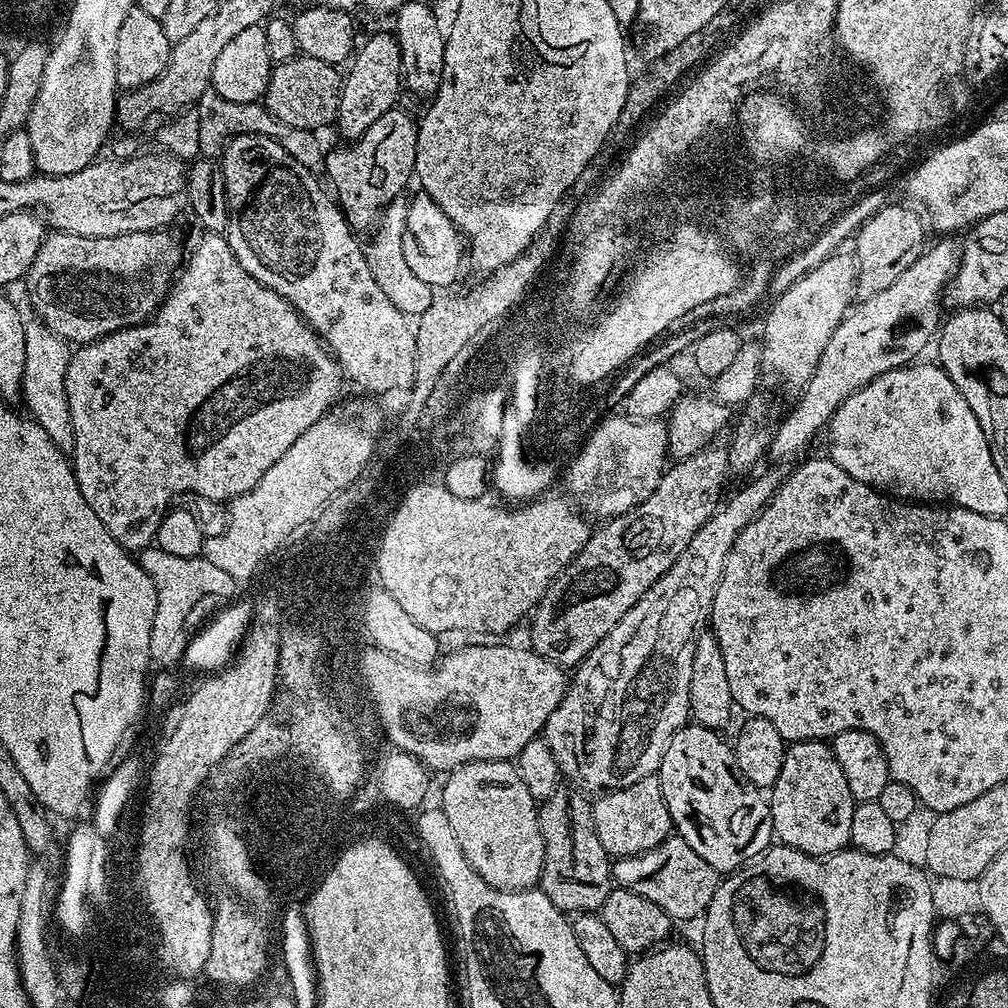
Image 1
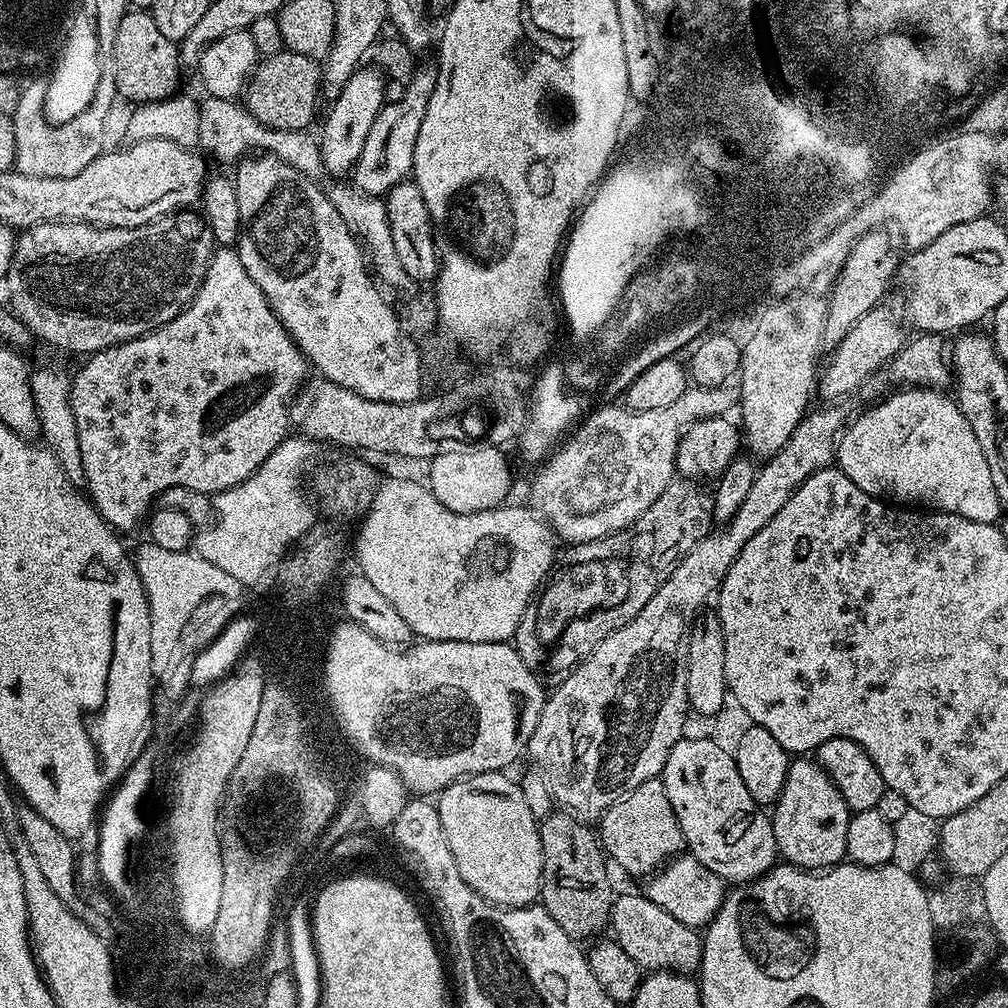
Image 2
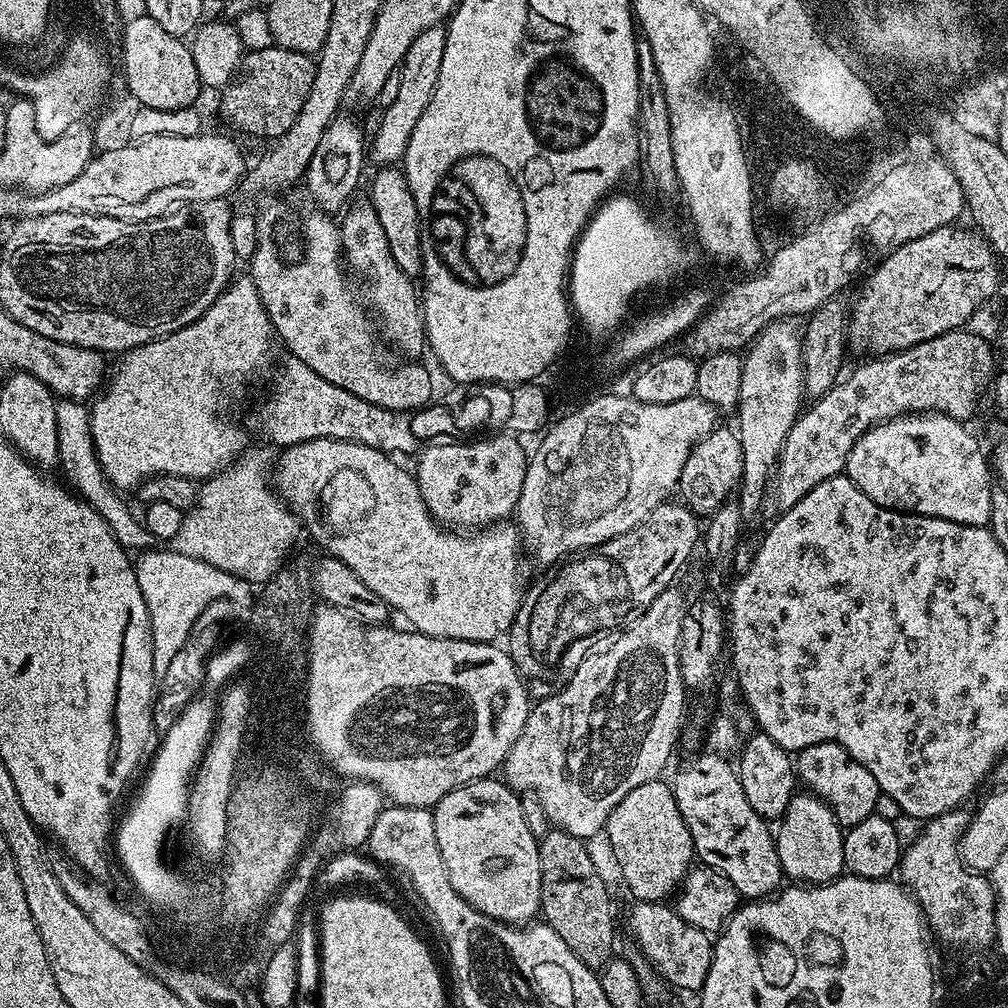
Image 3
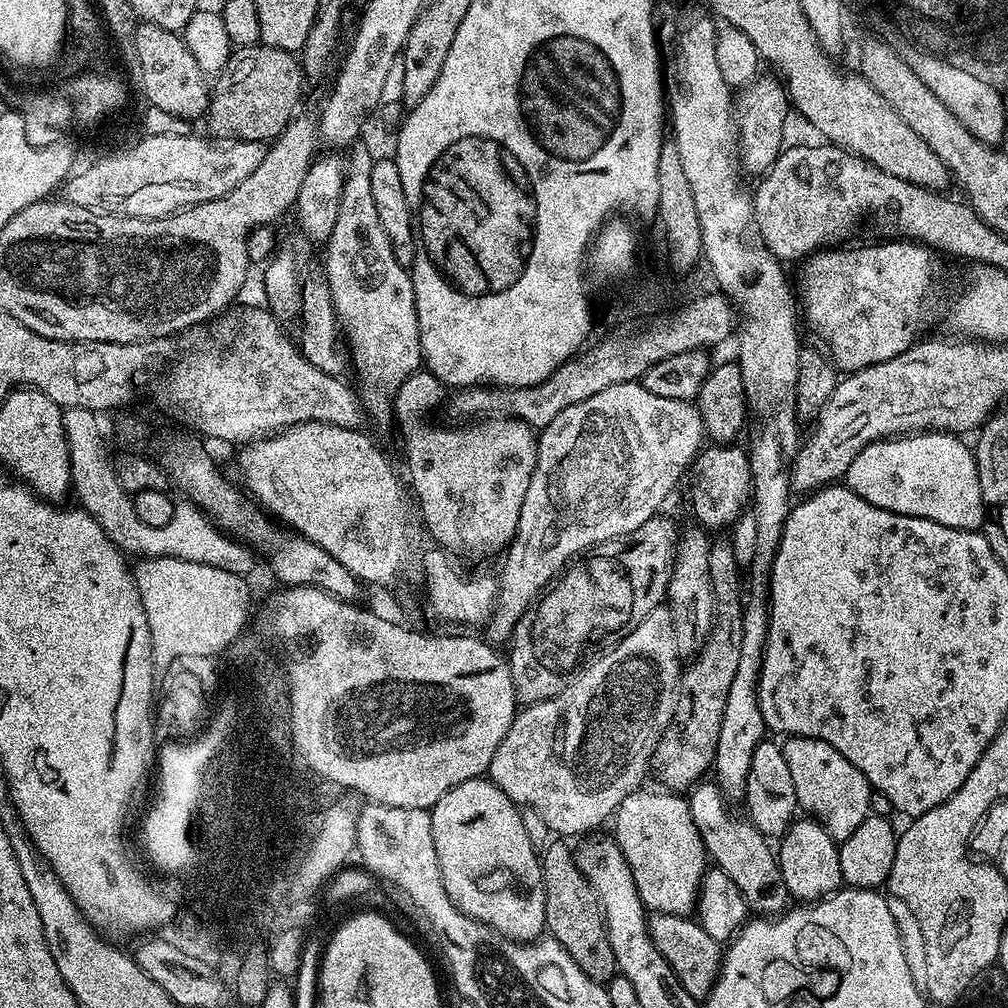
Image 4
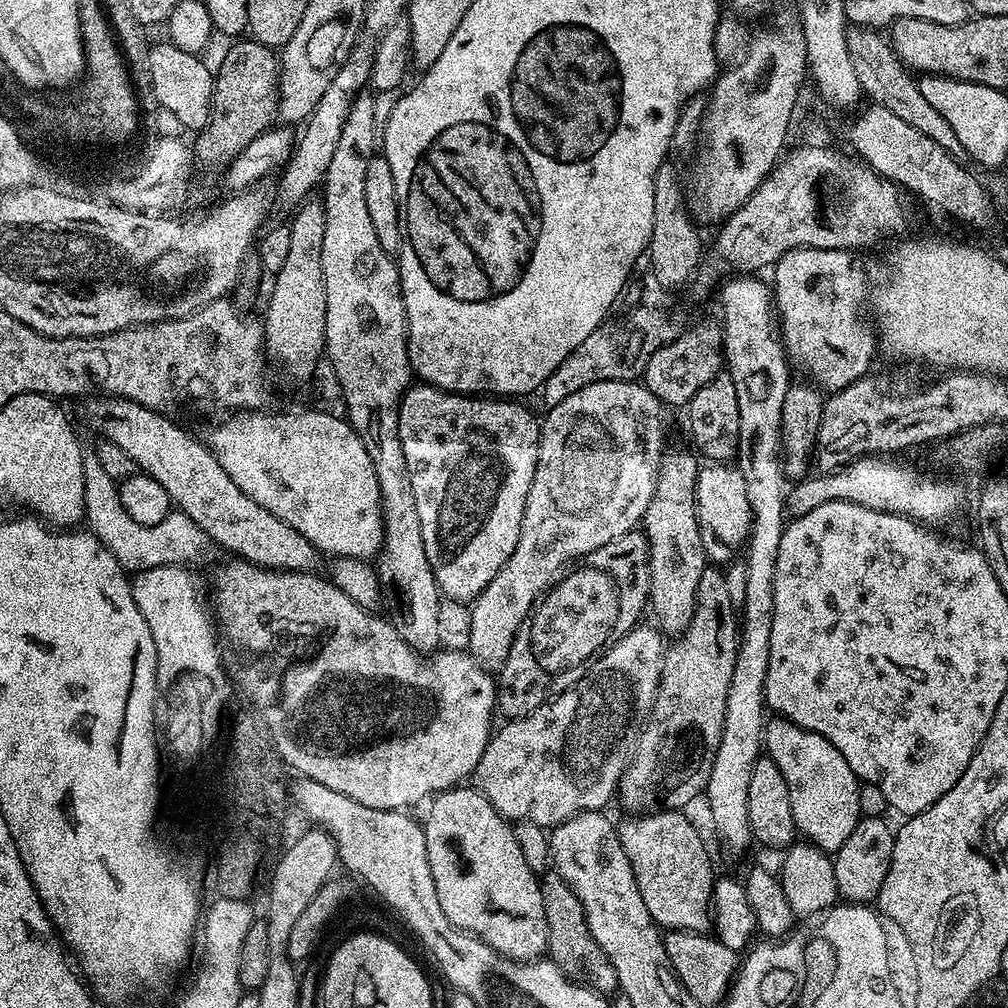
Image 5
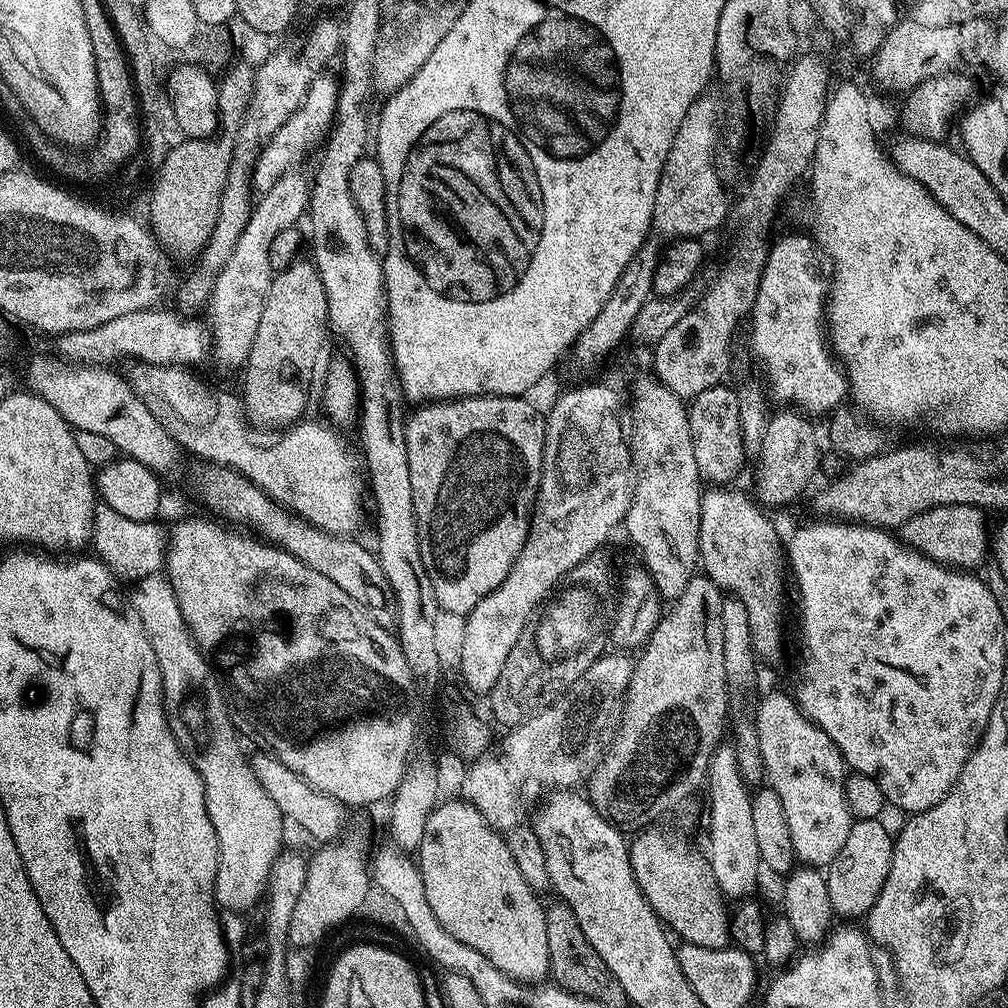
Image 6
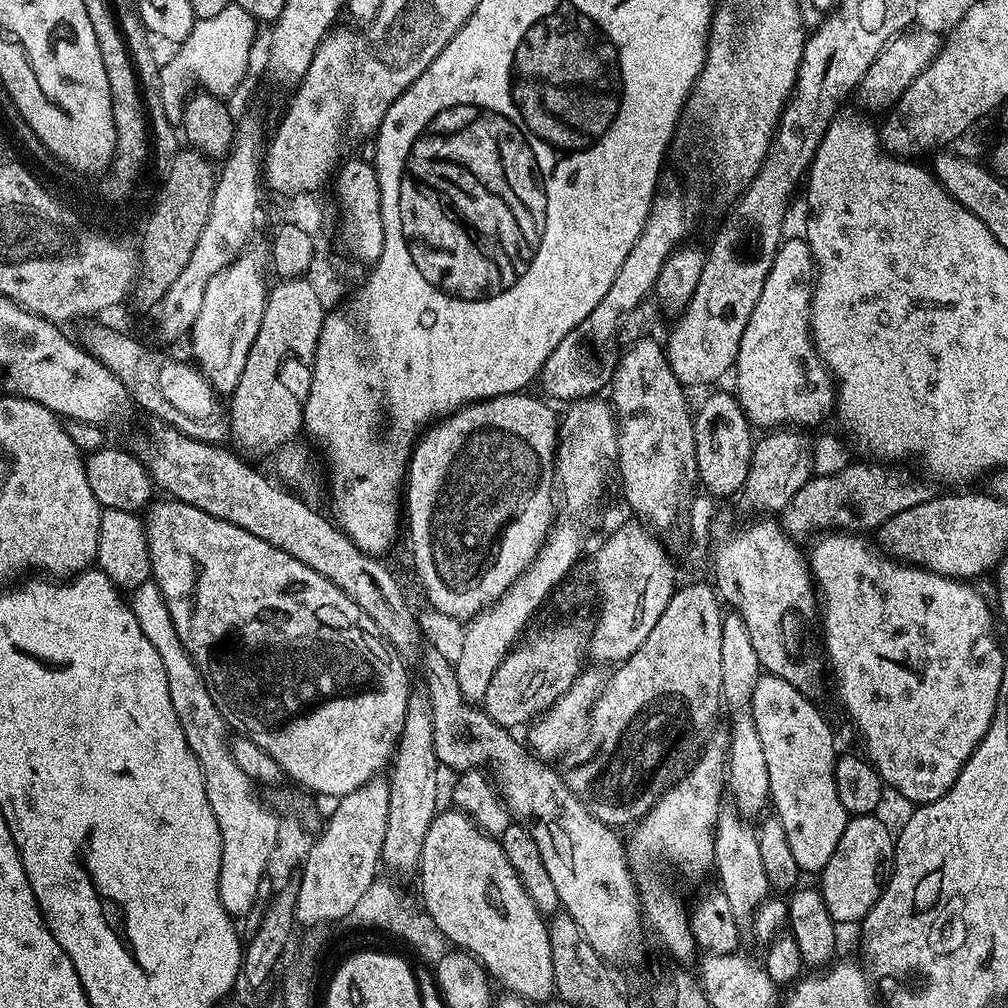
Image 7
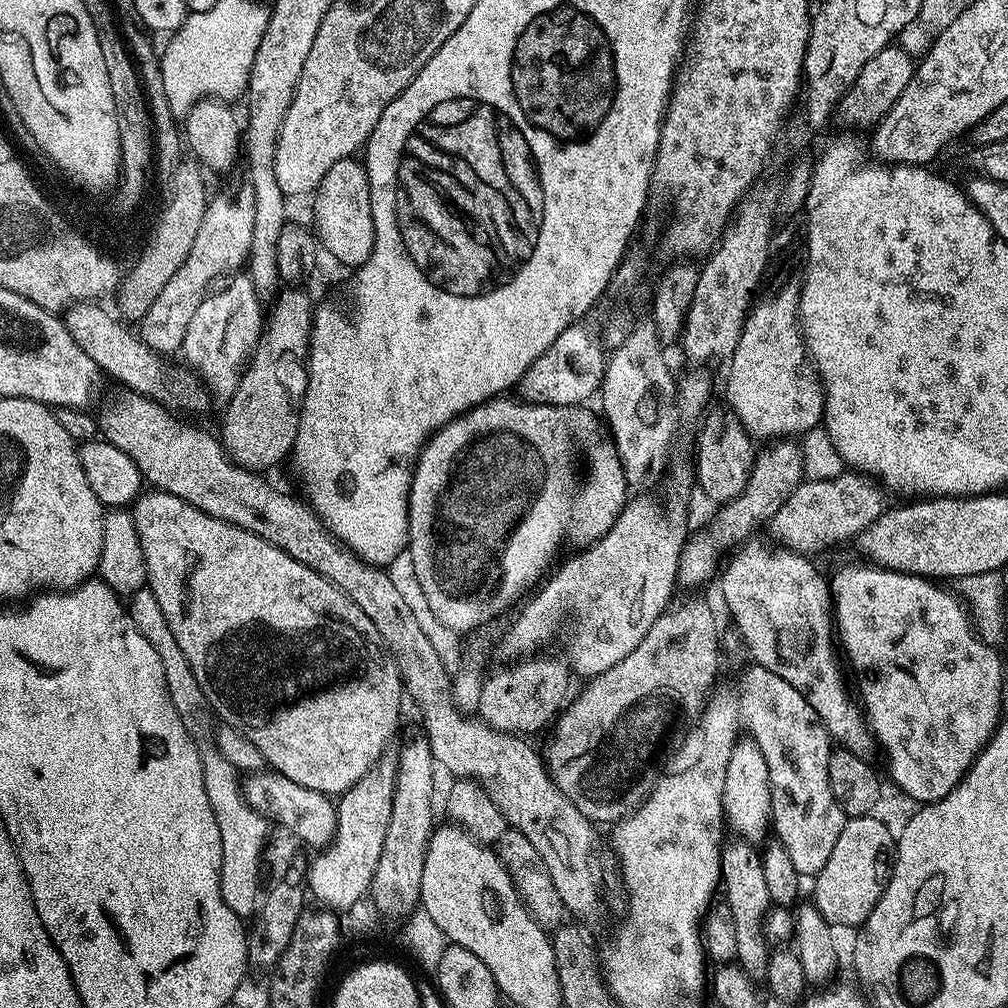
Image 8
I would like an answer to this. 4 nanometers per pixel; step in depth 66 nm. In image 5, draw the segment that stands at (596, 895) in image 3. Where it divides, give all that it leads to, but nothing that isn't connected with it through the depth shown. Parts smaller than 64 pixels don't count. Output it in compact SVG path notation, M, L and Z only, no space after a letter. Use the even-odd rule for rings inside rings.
M555 874L548 875L540 880L542 902L546 910L546 926L548 927L547 955L575 984L581 984L583 988L589 988L601 994L609 994L608 992L612 991L615 993L620 987L618 974L614 970L614 966L610 966L610 958L606 958L602 946L598 946L598 942L594 942L594 934L590 932L590 926L586 920L582 902L578 900L578 894L574 894L574 890L570 890L570 886L562 877Z

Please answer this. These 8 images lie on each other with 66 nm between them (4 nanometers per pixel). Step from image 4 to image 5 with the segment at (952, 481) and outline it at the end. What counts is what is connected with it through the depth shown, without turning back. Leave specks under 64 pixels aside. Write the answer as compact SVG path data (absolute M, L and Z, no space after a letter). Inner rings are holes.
M884 454L862 456L831 474L820 474L817 477L817 480L807 481L808 488L804 482L796 482L789 487L788 496L784 500L784 511L789 517L806 514L814 510L814 506L822 506L822 502L845 500L870 510L910 516L917 522L932 522L928 520L944 520L954 515L964 504L964 492L958 485L948 480L923 476L914 465L907 464L904 458L889 458Z

